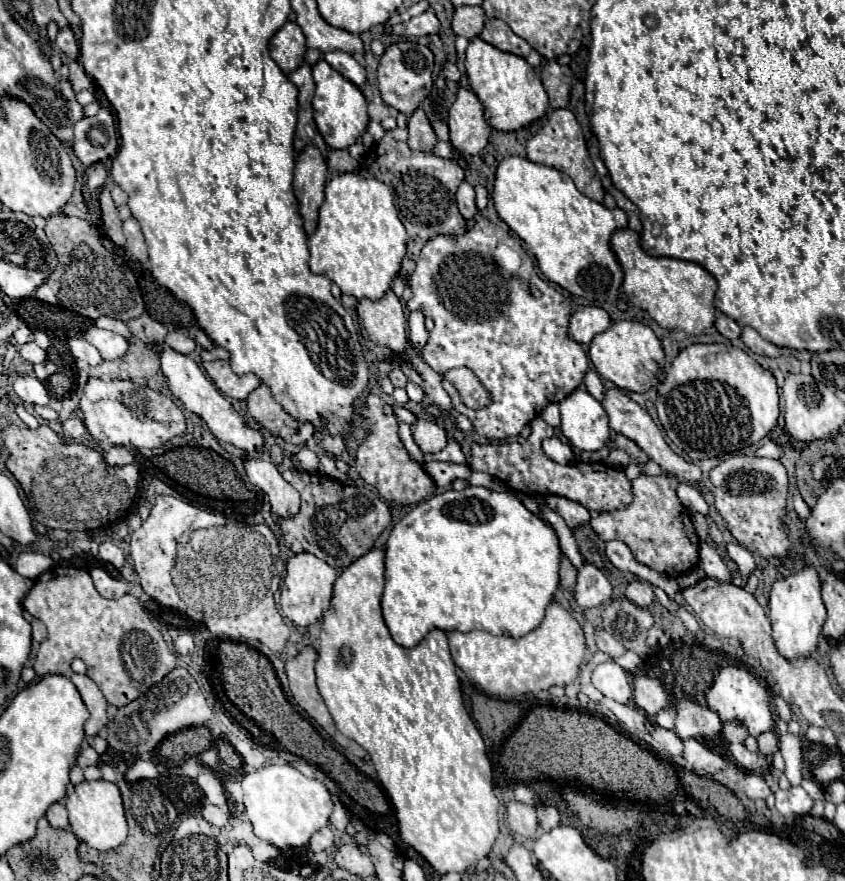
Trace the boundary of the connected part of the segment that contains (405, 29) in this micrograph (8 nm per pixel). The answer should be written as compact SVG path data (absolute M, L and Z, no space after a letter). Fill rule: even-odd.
M421 13L417 17L411 17L405 23L399 25L385 25L383 27L385 33L391 35L405 35L405 37L419 37L419 35L433 35L439 31L439 21L435 17L435 13Z

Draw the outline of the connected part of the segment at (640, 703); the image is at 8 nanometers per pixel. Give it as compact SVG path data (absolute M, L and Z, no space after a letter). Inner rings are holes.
M633 675L633 703L641 709L647 717L655 717L659 711L675 703L675 697L669 693L665 683L657 681L649 675Z

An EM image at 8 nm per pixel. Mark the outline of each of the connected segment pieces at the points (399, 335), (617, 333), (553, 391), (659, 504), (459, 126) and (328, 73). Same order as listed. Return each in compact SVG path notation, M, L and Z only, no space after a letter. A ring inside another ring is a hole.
M393 289L385 291L385 295L379 301L359 299L357 315L363 321L367 333L379 345L385 345L393 351L403 351L411 347L411 343L405 343L407 321L405 321L403 305L399 303Z
M617 321L609 327L609 331L595 335L593 343L589 345L589 357L603 379L615 383L619 389L635 393L645 393L647 389L655 387L657 375L661 373L665 363L661 341L651 327L637 321Z
M479 219L461 237L439 235L427 241L421 249L417 267L411 277L411 291L413 297L411 301L407 301L407 309L417 309L425 317L431 317L435 323L433 331L429 333L429 341L421 351L423 359L441 375L453 367L469 367L493 397L493 403L485 409L465 409L457 389L447 379L443 379L443 389L449 393L453 407L469 417L481 437L517 437L521 429L531 423L547 403L559 403L573 389L577 389L577 385L583 381L585 371L589 369L589 361L583 347L567 337L567 321L571 317L569 301L557 291L557 287L553 287L547 279L541 279L535 273L533 259L523 251L519 237L513 235L501 223ZM497 243L509 245L521 255L523 265L519 273L507 277L507 273L495 265L495 261L491 259L491 251Z
M641 473L631 483L635 495L633 503L627 509L601 513L591 521L593 531L597 531L599 539L623 541L641 565L665 573L667 577L679 577L691 571L699 563L699 539L695 535L689 509L685 509L677 497L677 485L679 481L673 475L647 477Z
M469 89L457 91L457 101L449 109L449 139L463 155L471 157L485 149L491 127L483 117L483 107L477 95Z
M323 59L317 65L313 65L313 79L317 85L317 91L313 97L313 109L315 109L315 123L319 133L323 135L325 143L331 149L351 147L365 133L369 125L369 115L367 115L369 103L363 91L355 83L339 75L333 67L329 67L329 63L325 63Z

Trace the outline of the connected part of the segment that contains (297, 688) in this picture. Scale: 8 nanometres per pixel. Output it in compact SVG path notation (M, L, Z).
M305 647L297 657L289 659L285 663L285 671L287 671L287 677L289 677L289 687L291 687L291 693L297 701L297 705L309 713L309 717L313 717L325 731L331 739L335 739L341 747L345 747L347 751L351 751L353 755L357 757L365 757L365 749L359 747L353 739L347 739L345 735L341 735L333 723L333 717L327 709L327 705L323 703L319 691L317 691L317 685L315 685L315 661L317 661L317 653L313 647Z

